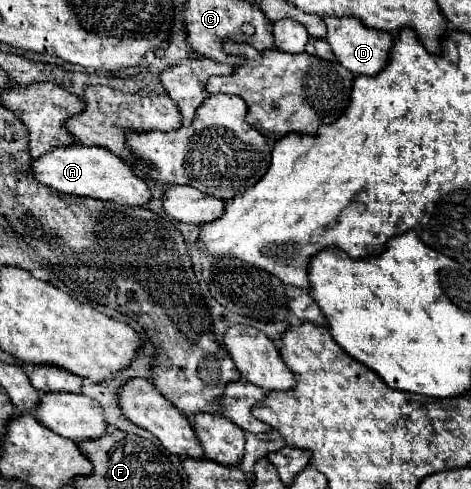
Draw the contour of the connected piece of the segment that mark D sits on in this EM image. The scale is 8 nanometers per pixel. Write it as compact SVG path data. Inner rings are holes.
M325 17L325 25L327 25L329 47L333 49L337 61L353 75L375 75L385 67L393 43L391 33L369 29L357 17Z

